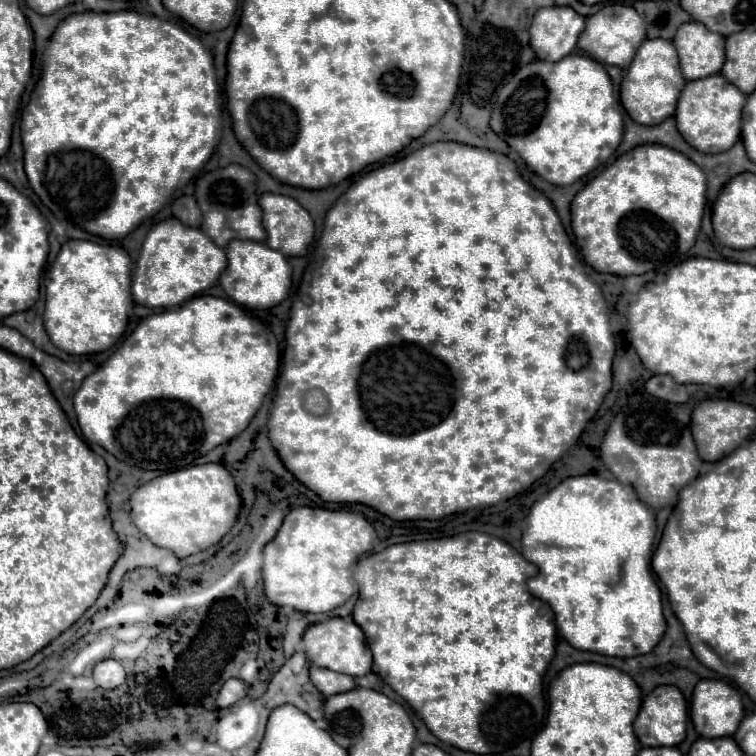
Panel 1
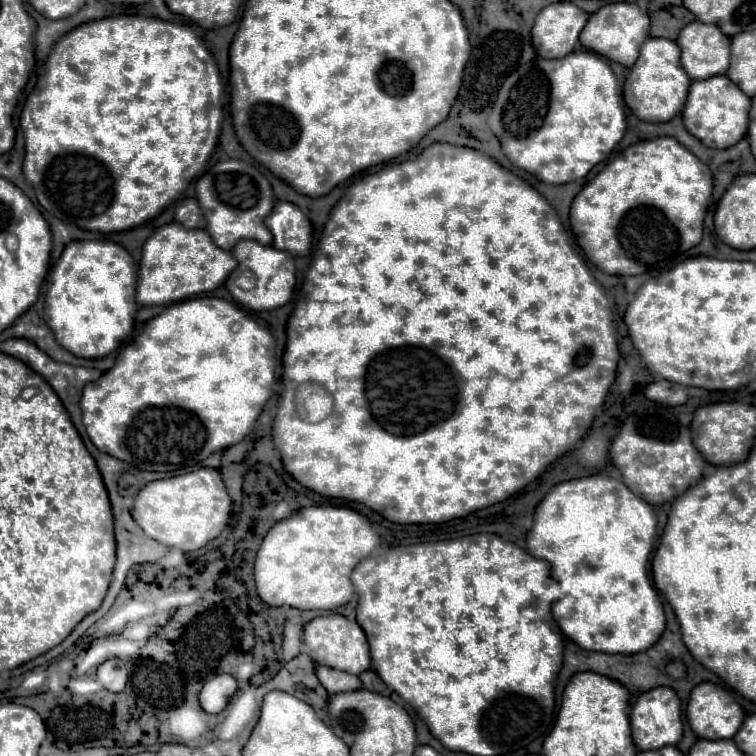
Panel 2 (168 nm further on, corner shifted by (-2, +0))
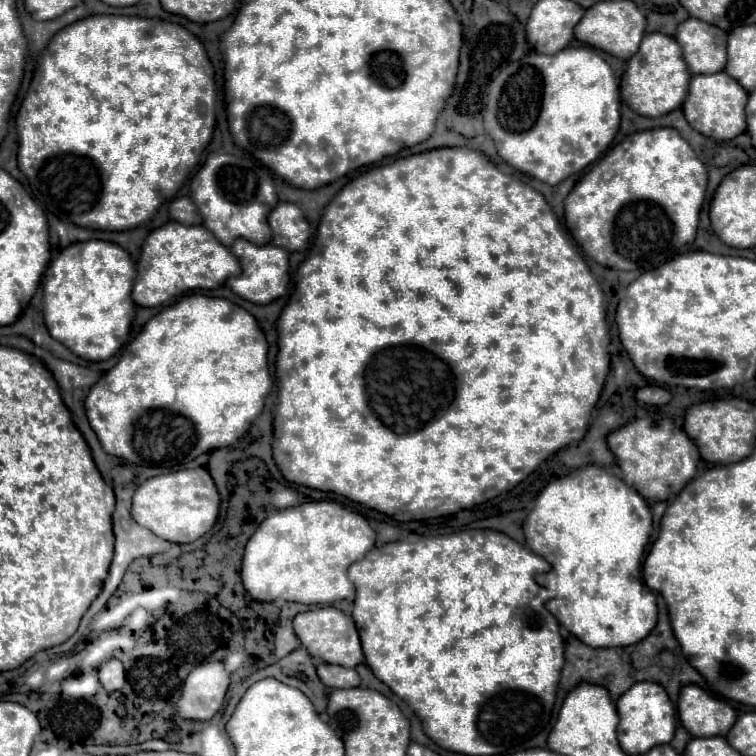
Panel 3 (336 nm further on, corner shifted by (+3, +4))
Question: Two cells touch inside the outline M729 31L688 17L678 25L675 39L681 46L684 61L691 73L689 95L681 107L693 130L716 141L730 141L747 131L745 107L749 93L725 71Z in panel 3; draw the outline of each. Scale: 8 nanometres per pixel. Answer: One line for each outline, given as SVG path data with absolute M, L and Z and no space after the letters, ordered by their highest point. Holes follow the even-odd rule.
M688 17L678 25L675 39L691 75L725 71L728 33L694 17Z
M726 71L691 75L689 95L681 107L693 130L716 141L730 141L747 131L745 107L749 93Z

